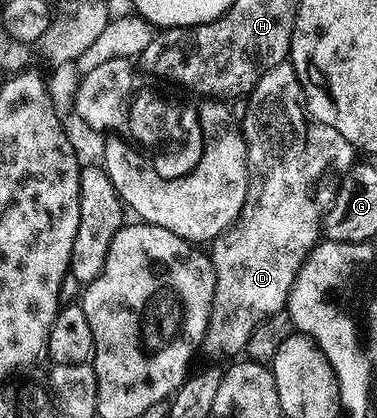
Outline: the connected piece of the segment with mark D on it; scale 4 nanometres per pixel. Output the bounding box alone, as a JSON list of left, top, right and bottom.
[203,61,357,355]

